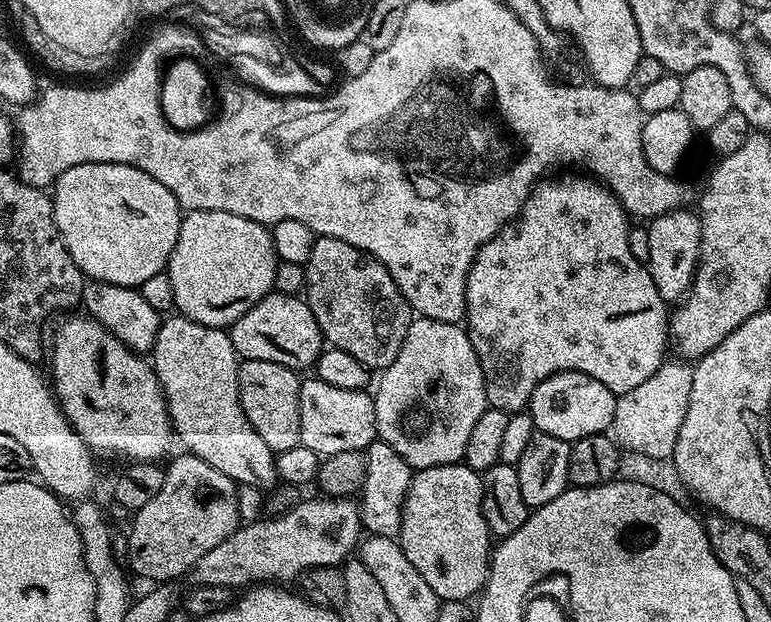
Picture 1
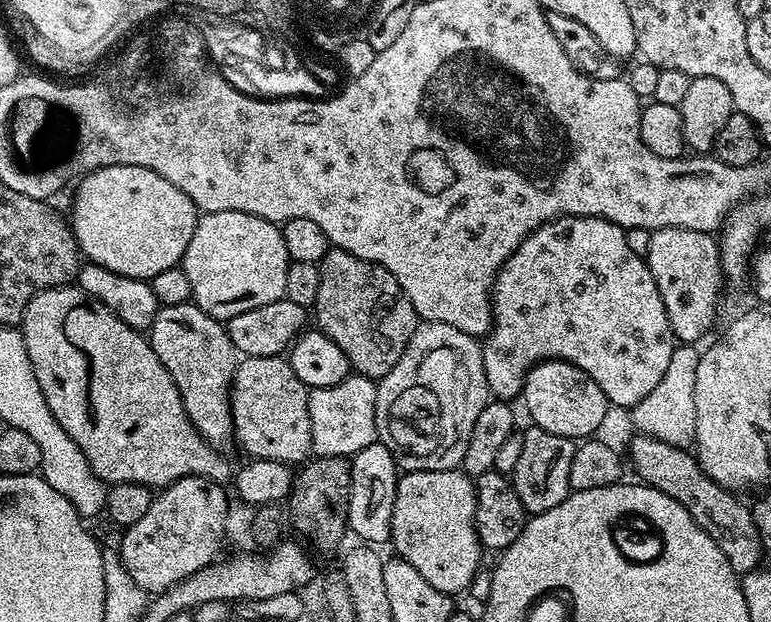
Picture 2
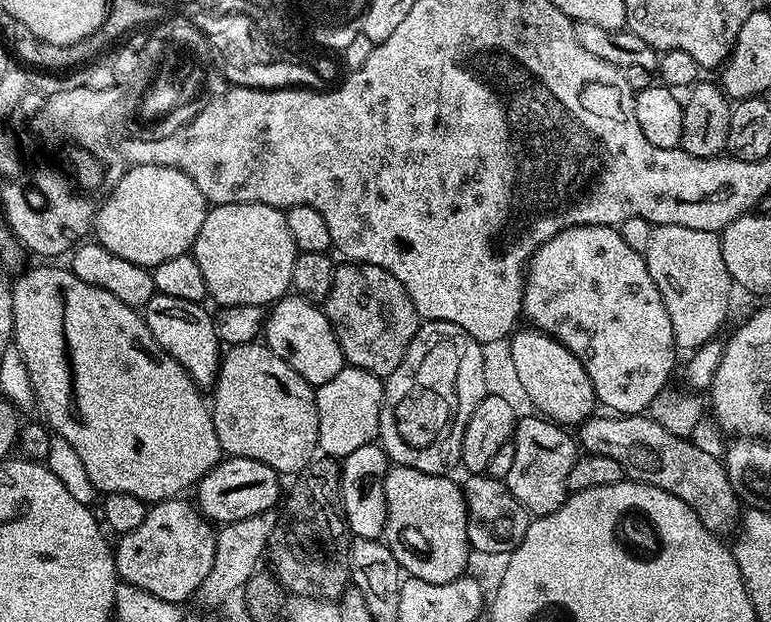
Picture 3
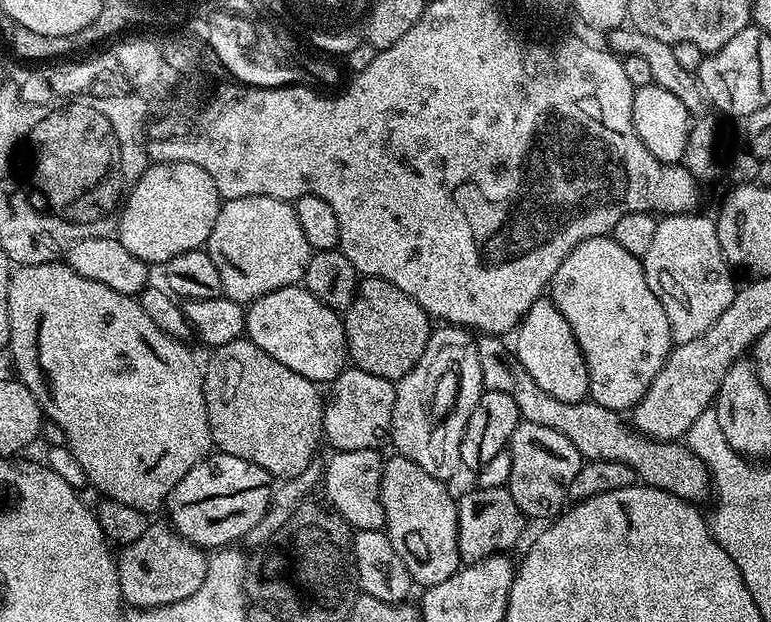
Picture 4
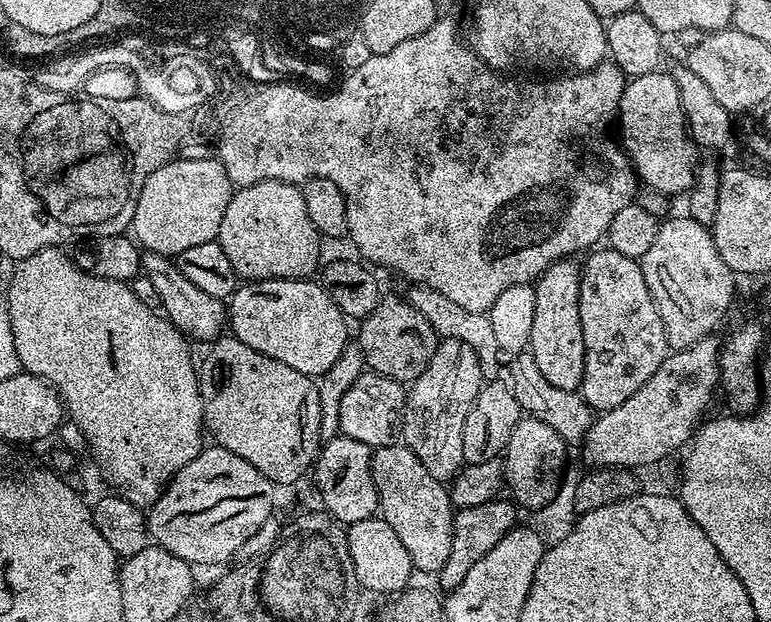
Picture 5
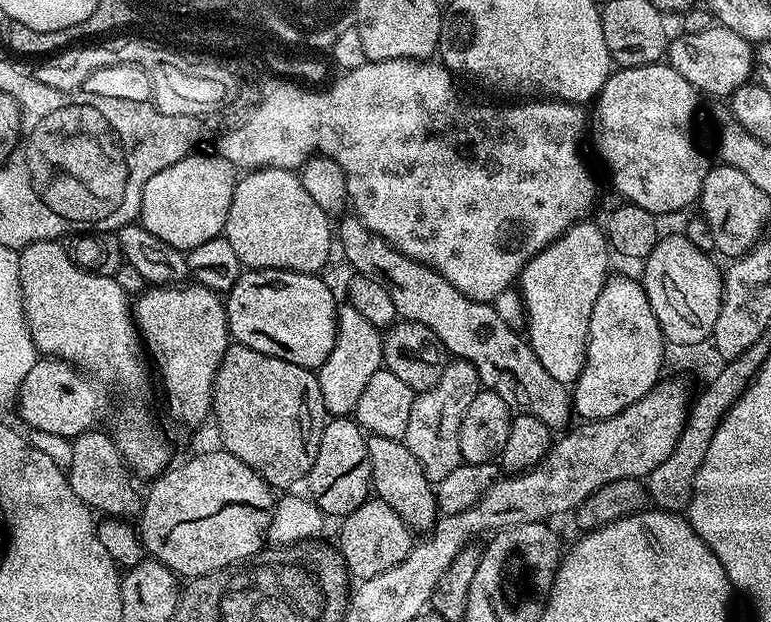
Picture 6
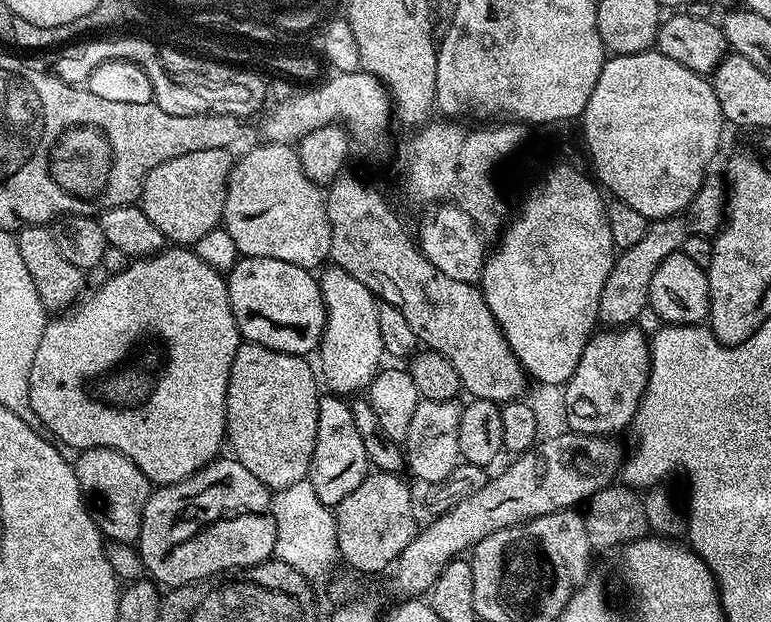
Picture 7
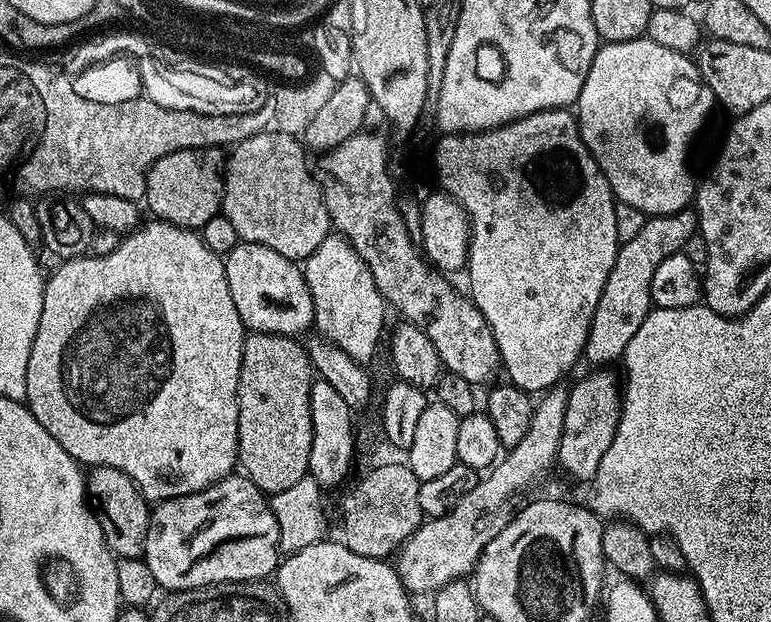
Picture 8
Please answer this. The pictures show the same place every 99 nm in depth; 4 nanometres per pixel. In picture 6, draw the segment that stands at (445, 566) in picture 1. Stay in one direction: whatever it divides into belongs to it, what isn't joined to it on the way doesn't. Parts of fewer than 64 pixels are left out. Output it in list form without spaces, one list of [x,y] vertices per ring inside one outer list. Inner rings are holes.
[[[374,435],[368,436],[368,457],[372,475],[371,491],[382,502],[386,502],[386,506],[390,506],[390,510],[394,510],[409,528],[417,533],[427,533],[438,519],[436,494],[433,481],[422,470],[418,458],[410,454],[407,444],[394,438]]]

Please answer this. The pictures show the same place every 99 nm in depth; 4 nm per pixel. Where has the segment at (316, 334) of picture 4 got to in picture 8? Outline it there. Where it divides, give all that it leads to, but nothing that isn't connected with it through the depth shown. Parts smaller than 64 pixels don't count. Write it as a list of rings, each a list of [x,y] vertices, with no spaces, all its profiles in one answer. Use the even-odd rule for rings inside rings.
[[[241,242],[223,257],[223,262],[230,282],[230,298],[234,298],[234,306],[238,306],[238,318],[242,318],[245,329],[300,338],[313,327],[314,298],[310,298],[310,286],[306,286],[304,269],[297,261],[278,254],[278,250],[270,250],[270,246]]]

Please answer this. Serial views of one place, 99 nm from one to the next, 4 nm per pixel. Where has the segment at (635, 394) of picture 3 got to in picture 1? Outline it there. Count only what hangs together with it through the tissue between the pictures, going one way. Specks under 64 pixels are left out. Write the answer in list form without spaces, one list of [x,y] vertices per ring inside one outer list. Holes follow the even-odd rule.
[[[576,174],[573,180],[552,179],[556,178],[544,178],[537,183],[532,193],[526,198],[519,216],[512,223],[506,225],[498,235],[490,238],[490,242],[486,242],[479,248],[472,268],[468,271],[466,331],[474,346],[474,354],[478,354],[478,362],[482,366],[482,378],[486,386],[488,406],[509,414],[525,411],[534,390],[546,378],[559,372],[581,372],[602,382],[602,386],[606,386],[606,390],[617,394],[626,390],[634,390],[634,386],[646,382],[646,378],[650,378],[650,374],[654,374],[659,370],[660,365],[665,363],[664,347],[667,349],[670,344],[668,335],[669,305],[662,298],[662,294],[658,294],[658,286],[654,286],[654,278],[648,273],[646,265],[638,262],[638,258],[634,258],[634,254],[630,254],[630,242],[628,241],[630,217],[618,202],[618,198],[609,188],[605,188],[603,184],[584,174]]]

